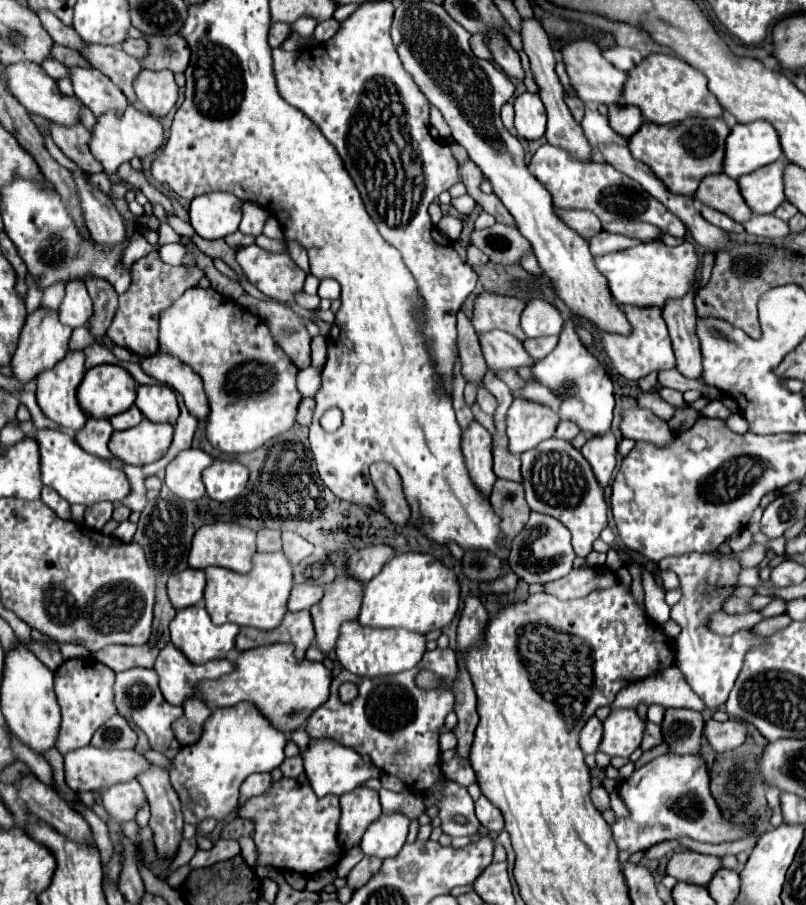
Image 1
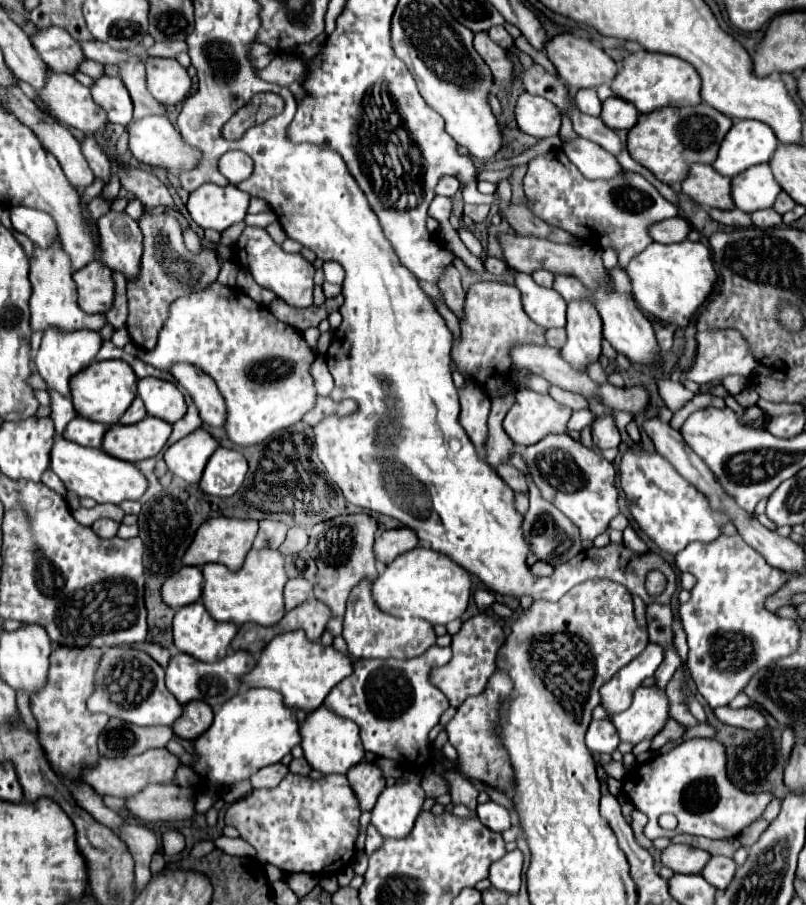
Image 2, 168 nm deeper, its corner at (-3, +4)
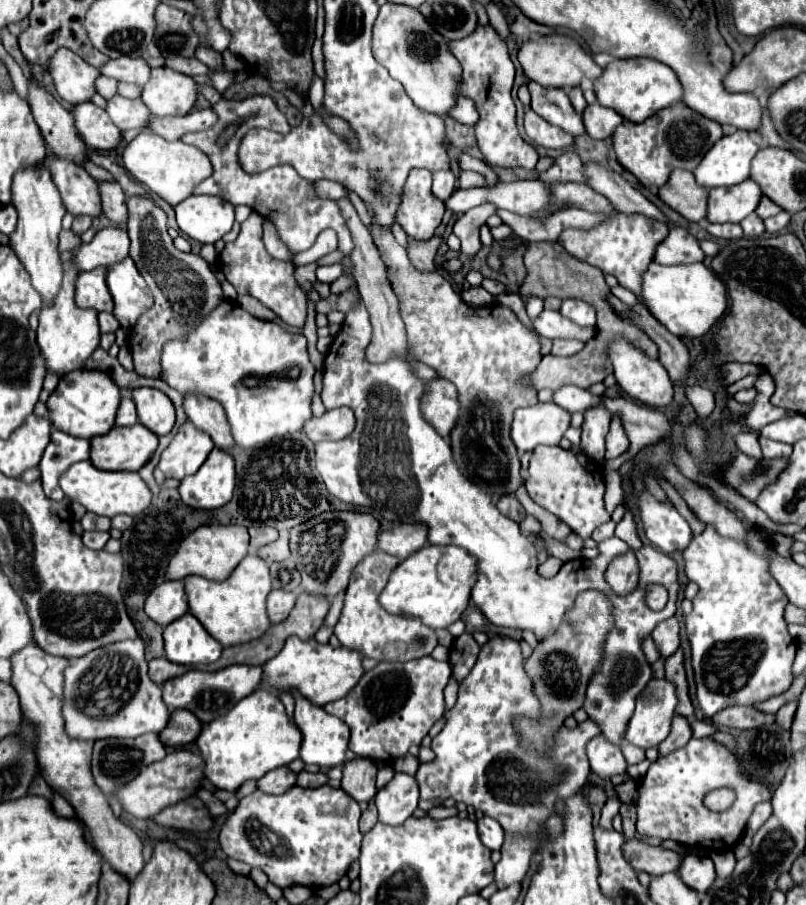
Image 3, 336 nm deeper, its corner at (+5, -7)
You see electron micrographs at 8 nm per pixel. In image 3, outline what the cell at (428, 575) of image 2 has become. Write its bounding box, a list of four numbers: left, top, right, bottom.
[379,546,475,630]

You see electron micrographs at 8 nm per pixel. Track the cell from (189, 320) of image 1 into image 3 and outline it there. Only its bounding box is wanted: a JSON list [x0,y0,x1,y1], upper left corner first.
[161,300,315,448]

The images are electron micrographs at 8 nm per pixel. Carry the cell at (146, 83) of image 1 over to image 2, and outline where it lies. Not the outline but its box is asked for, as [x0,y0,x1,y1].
[147,59,191,105]

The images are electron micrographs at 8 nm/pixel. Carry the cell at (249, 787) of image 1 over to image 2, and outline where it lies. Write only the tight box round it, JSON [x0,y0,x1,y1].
[251,763,289,789]

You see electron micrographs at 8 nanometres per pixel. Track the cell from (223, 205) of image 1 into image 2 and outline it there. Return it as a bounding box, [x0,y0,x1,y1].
[187,183,251,231]

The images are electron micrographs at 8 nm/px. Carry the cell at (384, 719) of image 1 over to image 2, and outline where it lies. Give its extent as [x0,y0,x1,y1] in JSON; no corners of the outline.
[325,645,451,771]

